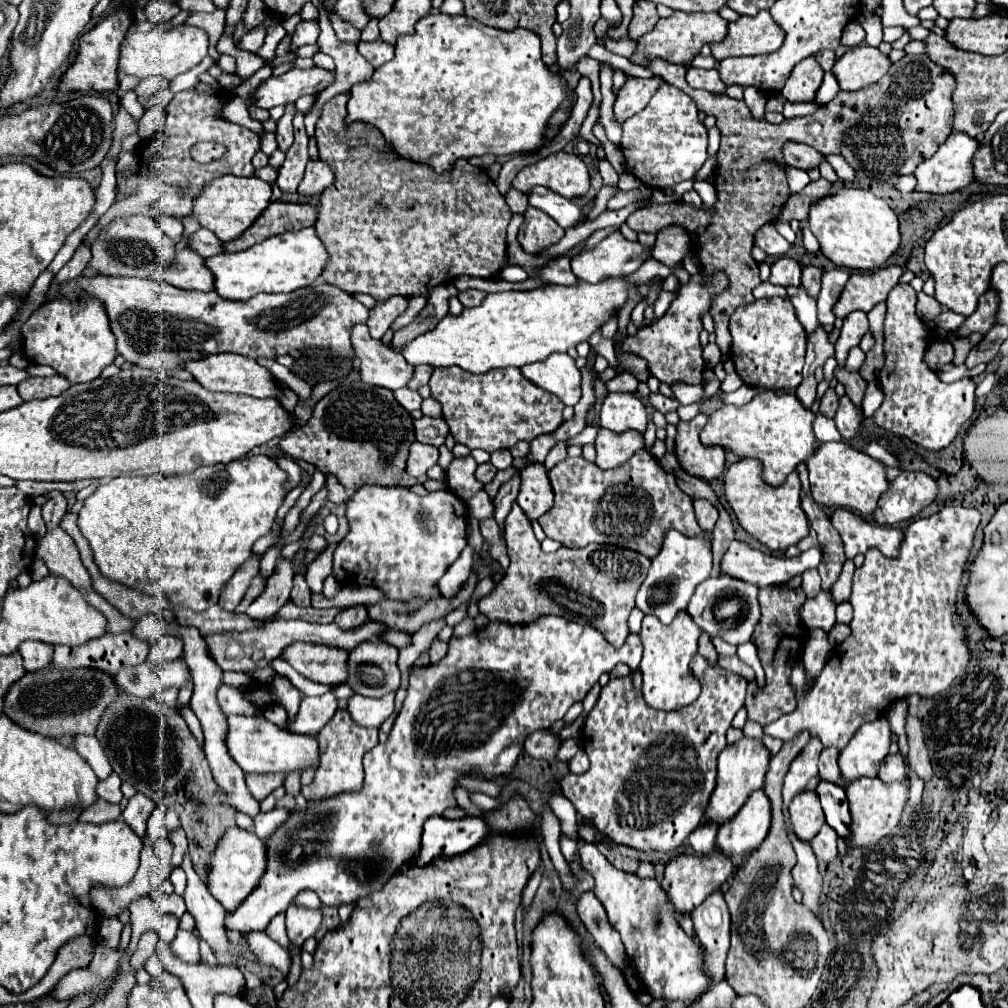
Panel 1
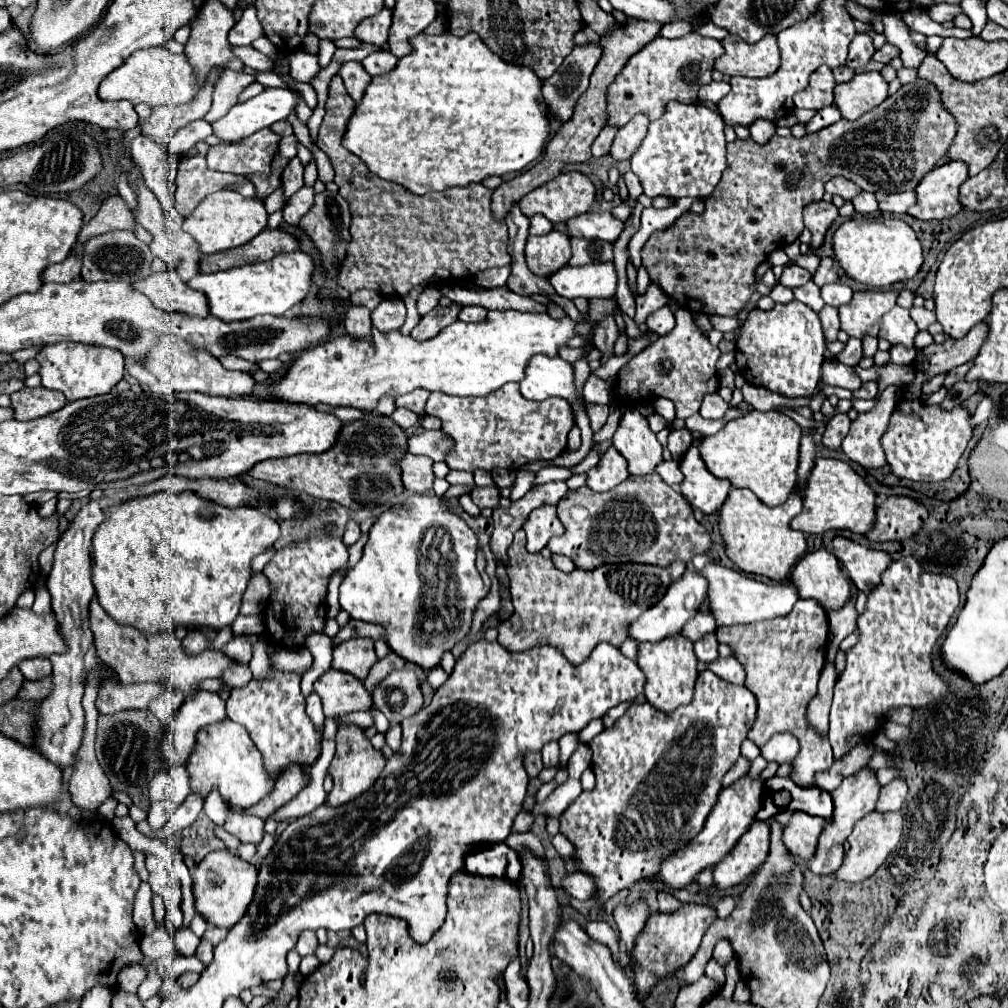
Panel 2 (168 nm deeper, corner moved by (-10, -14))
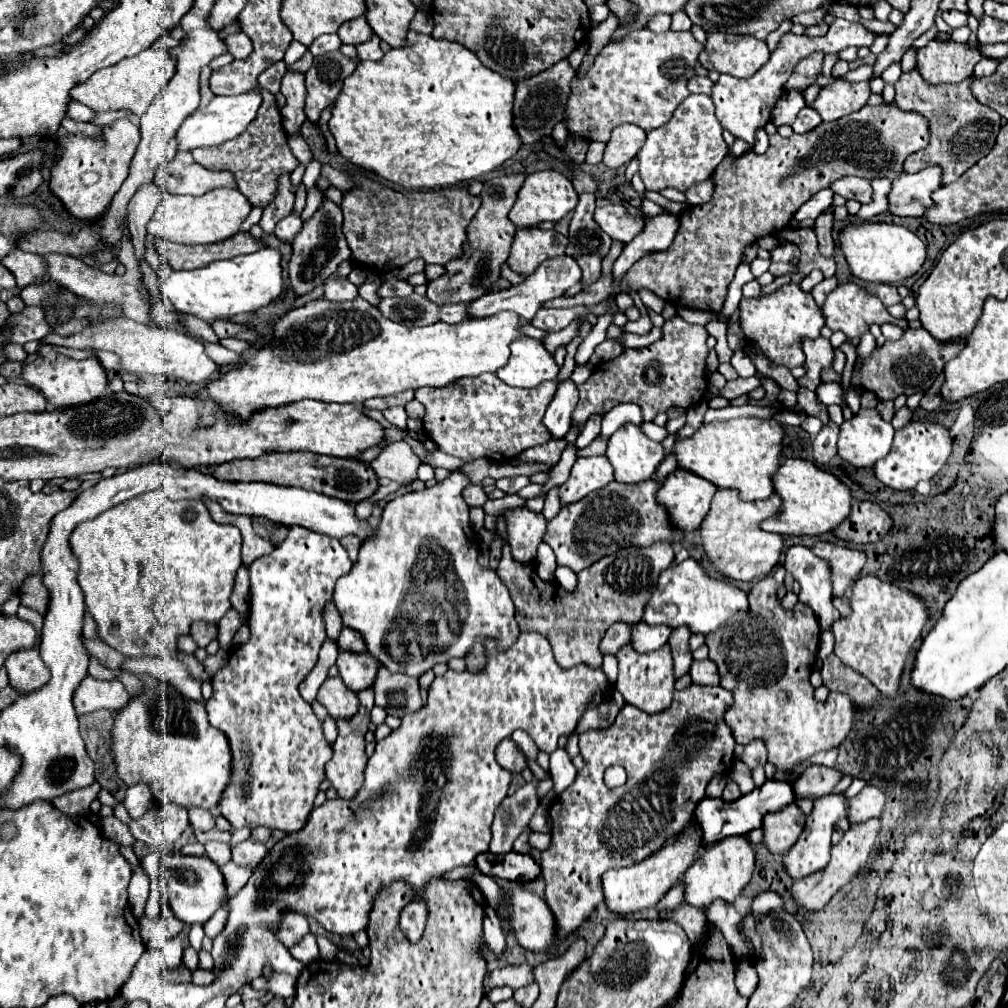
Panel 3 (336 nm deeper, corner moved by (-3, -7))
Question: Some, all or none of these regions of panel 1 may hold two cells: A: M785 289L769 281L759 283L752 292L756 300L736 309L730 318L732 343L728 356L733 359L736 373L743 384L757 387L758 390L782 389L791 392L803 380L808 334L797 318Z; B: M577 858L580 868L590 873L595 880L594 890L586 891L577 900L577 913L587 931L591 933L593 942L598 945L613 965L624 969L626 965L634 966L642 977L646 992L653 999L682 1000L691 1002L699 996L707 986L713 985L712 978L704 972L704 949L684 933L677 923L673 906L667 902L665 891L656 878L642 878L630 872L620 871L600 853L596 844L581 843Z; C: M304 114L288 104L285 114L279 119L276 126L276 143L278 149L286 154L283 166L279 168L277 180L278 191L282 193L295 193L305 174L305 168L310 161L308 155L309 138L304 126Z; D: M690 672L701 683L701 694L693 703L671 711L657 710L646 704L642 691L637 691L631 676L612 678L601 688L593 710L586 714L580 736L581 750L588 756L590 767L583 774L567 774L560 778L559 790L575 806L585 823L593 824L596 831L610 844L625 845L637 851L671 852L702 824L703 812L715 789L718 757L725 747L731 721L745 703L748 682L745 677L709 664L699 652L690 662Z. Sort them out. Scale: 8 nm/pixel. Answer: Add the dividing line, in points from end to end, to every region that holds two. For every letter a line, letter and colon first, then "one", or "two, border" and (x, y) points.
A: two, border (787, 297), (776, 295), (756, 300)
B: two, border (594, 890), (608, 922), (625, 949), (629, 962)
C: two, border (296, 108), (293, 111), (291, 120), (293, 141), (286, 154)
D: one

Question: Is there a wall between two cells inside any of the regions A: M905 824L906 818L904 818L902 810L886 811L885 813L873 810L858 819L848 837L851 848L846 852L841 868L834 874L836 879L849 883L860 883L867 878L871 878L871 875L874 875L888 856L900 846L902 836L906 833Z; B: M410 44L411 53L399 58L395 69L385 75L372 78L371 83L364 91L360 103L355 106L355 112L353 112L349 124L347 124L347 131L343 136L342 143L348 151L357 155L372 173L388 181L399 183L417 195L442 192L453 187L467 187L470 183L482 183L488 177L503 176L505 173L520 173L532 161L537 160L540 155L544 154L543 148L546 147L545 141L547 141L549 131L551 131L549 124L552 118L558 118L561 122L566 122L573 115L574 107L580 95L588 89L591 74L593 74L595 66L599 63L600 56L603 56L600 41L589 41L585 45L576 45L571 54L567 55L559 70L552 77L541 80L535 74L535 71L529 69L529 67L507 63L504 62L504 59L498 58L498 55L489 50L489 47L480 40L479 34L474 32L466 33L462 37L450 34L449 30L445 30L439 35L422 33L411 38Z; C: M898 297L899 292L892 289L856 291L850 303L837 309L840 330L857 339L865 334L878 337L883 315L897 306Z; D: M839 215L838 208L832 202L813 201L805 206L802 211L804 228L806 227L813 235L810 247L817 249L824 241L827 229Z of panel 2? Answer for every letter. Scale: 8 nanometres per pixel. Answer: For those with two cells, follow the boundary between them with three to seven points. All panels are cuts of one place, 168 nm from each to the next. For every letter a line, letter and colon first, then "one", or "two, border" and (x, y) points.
A: one
B: two, border (543, 80), (541, 93), (548, 114), (552, 117)
C: one
D: one

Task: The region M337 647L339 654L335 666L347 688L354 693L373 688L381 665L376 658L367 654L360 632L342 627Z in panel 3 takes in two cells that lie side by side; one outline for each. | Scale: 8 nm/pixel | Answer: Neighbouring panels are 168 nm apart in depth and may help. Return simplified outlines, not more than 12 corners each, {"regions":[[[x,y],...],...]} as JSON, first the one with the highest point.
{"regions":[[[346,627],[340,631],[339,652],[367,653],[360,632]],[[339,652],[335,666],[354,693],[373,688],[381,665],[367,653]]]}

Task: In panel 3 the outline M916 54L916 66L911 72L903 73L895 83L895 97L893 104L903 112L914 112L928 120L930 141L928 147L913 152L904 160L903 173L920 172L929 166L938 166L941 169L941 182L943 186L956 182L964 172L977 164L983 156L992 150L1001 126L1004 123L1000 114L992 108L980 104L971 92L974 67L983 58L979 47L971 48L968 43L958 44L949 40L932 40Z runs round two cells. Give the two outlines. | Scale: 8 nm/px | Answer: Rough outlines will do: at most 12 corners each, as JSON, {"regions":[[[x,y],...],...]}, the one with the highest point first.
{"regions":[[[932,40],[915,70],[930,85],[973,77],[979,47]],[[913,69],[893,104],[928,120],[928,147],[903,173],[941,169],[943,186],[992,150],[1000,114],[973,77],[927,84]]]}

